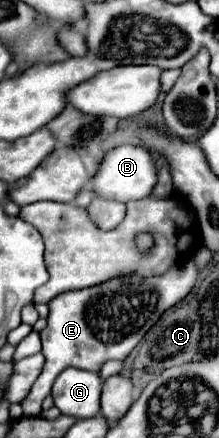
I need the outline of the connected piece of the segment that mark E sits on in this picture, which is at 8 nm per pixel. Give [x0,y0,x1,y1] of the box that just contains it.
[22,255,198,415]

